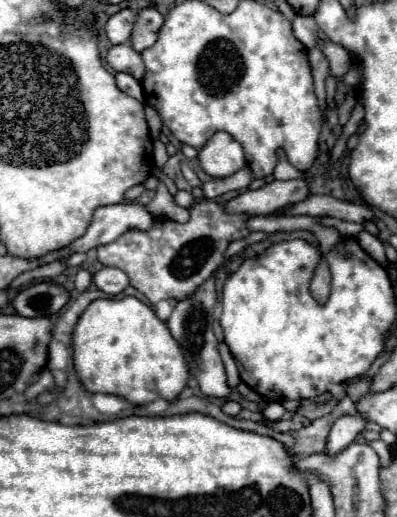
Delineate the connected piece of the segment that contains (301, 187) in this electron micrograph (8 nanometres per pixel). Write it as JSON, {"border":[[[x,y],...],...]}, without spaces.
{"border":[[[290,179],[290,181],[272,181],[256,191],[246,191],[236,199],[226,203],[230,213],[248,213],[248,215],[266,215],[276,209],[302,201],[308,197],[308,181],[306,179]]]}

